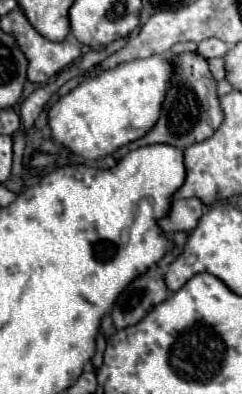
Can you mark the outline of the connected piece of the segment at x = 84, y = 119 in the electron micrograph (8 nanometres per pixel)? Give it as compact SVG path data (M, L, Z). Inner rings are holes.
M153 54L145 60L135 58L81 82L67 96L61 96L49 110L53 140L73 154L97 160L113 154L123 144L145 136L161 116L161 104L171 84L175 64L167 56Z

